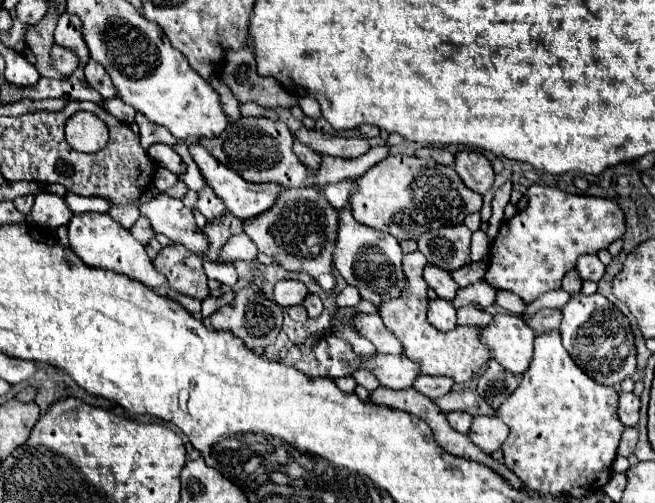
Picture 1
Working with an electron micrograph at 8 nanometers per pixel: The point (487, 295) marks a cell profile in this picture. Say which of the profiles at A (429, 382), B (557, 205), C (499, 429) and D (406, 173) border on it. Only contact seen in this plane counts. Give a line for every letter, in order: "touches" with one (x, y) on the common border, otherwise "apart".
A: apart
B: touches (489, 285)
C: apart
D: apart

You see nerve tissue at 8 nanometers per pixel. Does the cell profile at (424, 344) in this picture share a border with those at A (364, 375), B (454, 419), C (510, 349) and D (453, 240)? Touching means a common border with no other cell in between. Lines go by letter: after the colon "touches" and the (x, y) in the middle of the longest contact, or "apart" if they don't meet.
A: apart
B: apart
C: touches (481, 344)
D: touches (423, 255)

